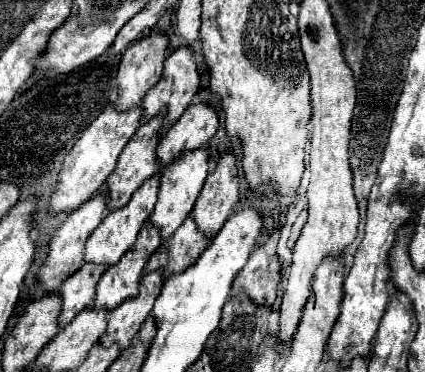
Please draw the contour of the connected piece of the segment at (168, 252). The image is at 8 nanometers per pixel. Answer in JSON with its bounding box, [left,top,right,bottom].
[145,217,209,277]

